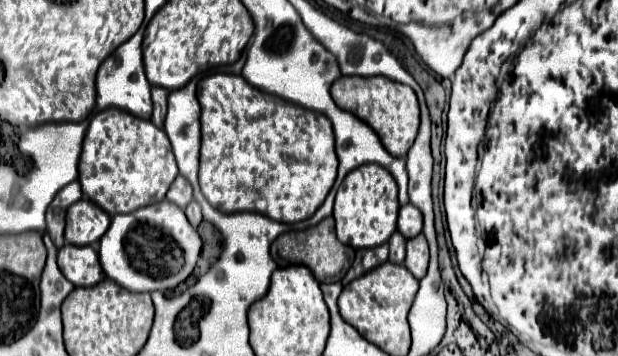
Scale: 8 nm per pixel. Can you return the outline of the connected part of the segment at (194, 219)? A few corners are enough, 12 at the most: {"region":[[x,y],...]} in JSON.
{"region":[[196,201],[184,209],[192,227],[202,221],[200,205]]}

